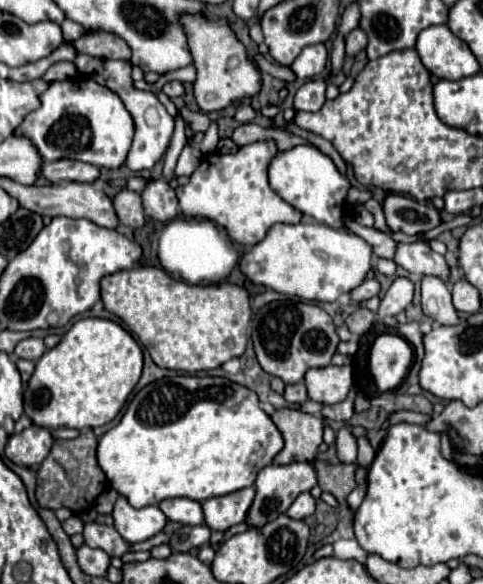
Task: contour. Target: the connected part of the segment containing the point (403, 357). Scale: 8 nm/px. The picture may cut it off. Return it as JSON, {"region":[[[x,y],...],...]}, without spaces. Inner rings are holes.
{"region":[[[381,334],[370,350],[370,371],[380,392],[395,390],[407,376],[413,348],[397,334]]]}

